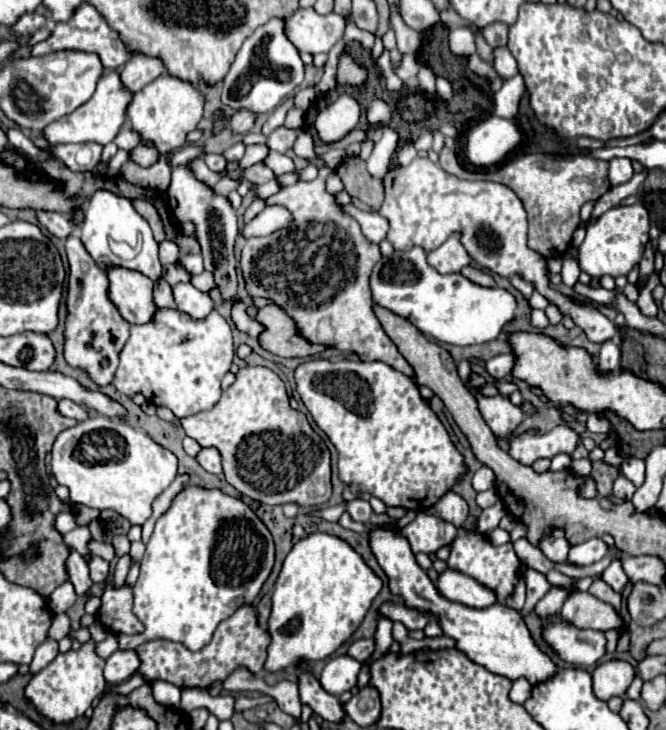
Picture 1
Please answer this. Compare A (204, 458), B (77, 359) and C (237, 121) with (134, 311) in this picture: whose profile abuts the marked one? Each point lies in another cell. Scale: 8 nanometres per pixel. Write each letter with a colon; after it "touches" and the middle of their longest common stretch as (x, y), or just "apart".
A: apart
B: touches (112, 301)
C: apart

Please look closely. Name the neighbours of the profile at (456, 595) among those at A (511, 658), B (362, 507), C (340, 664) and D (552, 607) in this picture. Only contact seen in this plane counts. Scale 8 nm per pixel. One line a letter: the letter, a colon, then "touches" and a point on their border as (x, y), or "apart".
A: touches (460, 602)
B: apart
C: apart
D: apart

